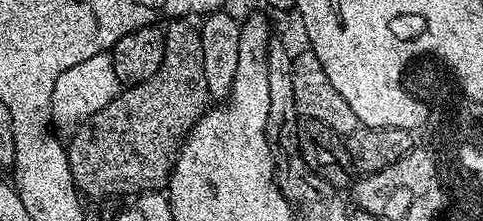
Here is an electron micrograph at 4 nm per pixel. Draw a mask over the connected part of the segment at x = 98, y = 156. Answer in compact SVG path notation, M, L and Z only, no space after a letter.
M187 19L172 20L165 29L165 59L157 75L124 88L115 100L95 113L89 127L78 130L79 137L73 138L71 145L69 141L66 151L71 174L75 188L84 198L98 195L109 199L107 197L123 197L126 193L142 195L168 188L183 142L191 128L208 113L213 101L205 83L199 29L191 23Z

